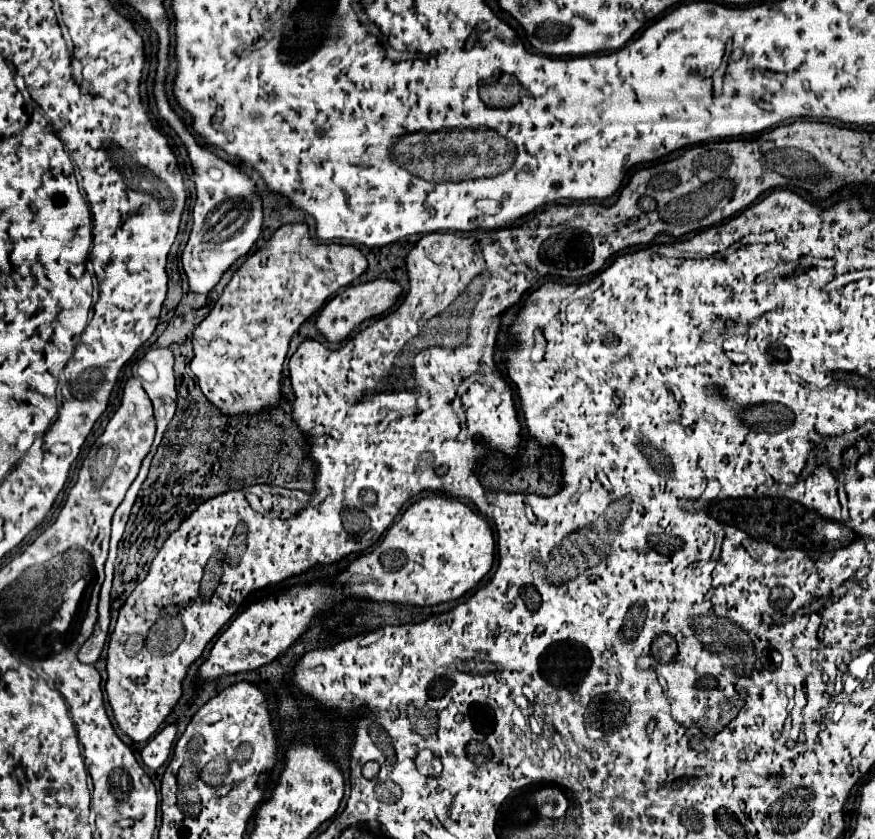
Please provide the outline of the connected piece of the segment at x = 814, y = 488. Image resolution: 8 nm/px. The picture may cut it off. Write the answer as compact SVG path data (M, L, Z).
M816 468L810 472L810 476L799 480L796 486L790 488L788 498L802 504L806 510L820 514L826 520L840 522L841 505L837 495L838 487L839 480L831 469Z

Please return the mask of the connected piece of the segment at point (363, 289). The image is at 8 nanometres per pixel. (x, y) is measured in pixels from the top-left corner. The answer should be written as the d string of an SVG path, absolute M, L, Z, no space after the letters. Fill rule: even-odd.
M372 280L360 286L350 286L342 292L338 292L320 312L318 312L318 330L326 332L326 338L330 342L340 342L350 336L350 332L364 320L388 312L394 302L400 298L402 288L390 280Z

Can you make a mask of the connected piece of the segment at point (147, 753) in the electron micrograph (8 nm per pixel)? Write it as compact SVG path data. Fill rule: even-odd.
M176 722L166 724L152 740L148 740L148 744L140 752L144 766L148 766L150 770L160 768L166 762L166 758L170 756L174 736L176 736Z

